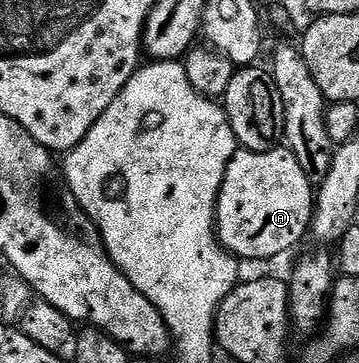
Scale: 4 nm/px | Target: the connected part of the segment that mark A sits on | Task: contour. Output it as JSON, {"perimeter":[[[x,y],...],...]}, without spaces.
{"perimeter":[[[286,147],[266,149],[258,153],[252,149],[240,148],[227,164],[219,197],[215,201],[215,232],[219,244],[236,259],[267,261],[279,257],[291,249],[302,237],[308,236],[313,212],[313,181],[301,171],[301,163]]]}

